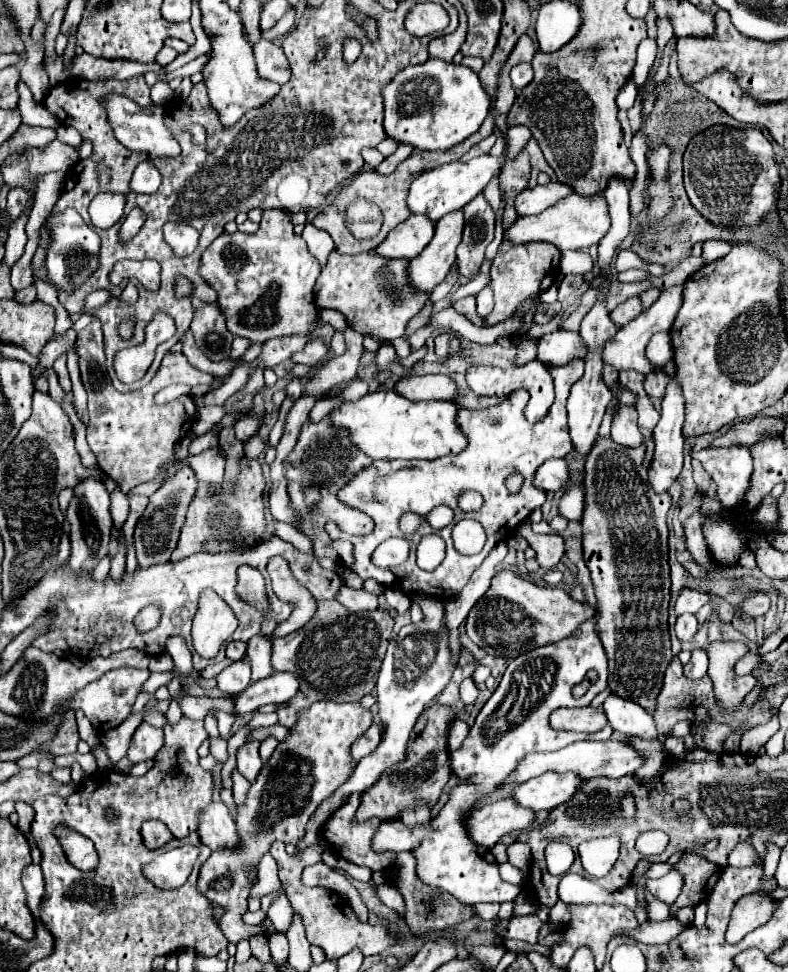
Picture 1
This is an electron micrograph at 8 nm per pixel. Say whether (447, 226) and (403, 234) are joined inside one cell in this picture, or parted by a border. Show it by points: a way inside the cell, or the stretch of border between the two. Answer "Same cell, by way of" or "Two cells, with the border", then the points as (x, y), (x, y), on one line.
Two cells, with the border (409, 260), (416, 258), (426, 248), (426, 245), (428, 245), (428, 243), (432, 241), (436, 222)

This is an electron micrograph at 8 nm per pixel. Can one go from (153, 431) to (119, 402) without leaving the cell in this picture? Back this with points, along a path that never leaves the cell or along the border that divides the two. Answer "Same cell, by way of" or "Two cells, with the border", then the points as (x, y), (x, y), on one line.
Same cell, by way of (135, 403)

